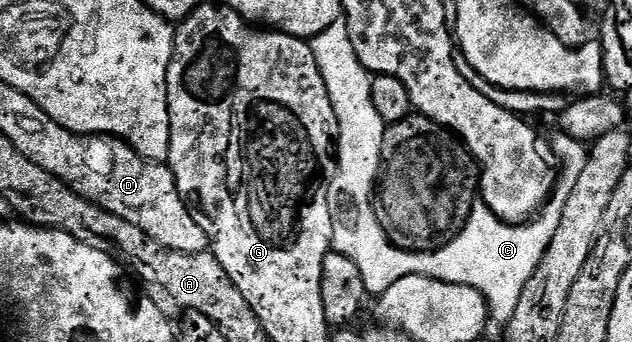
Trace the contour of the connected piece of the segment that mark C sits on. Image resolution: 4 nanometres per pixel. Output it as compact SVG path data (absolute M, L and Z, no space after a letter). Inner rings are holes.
M342 19L330 23L326 31L311 38L310 44L314 59L322 71L330 103L334 103L340 128L336 178L332 180L333 250L346 255L346 259L353 261L362 271L369 294L385 293L391 285L398 283L398 279L406 275L433 277L446 283L459 281L459 284L474 287L483 295L488 302L493 322L507 323L514 311L518 311L518 301L522 299L524 288L542 263L554 239L554 233L558 231L568 196L574 191L578 177L586 167L590 153L585 142L567 135L559 135L560 137L553 139L551 152L562 159L562 168L548 204L531 221L523 225L508 225L495 217L488 205L477 203L466 227L459 235L458 244L453 243L445 249L426 254L399 249L386 235L380 222L377 202L374 200L378 178L382 172L382 143L386 123L374 107L372 77L358 59L348 25Z

